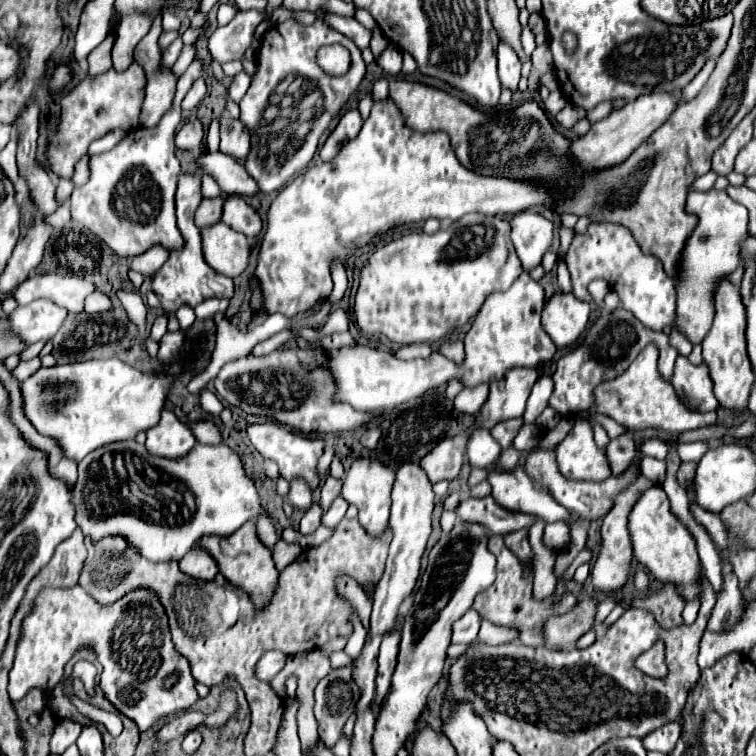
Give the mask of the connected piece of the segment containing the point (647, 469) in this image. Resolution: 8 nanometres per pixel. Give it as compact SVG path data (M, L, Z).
M642 456L640 460L640 470L646 478L654 480L656 484L662 484L664 482L664 476L666 476L666 462L664 460L656 460L656 458L650 458L650 456Z

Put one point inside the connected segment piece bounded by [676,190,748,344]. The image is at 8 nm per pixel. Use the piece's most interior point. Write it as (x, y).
(711, 255)

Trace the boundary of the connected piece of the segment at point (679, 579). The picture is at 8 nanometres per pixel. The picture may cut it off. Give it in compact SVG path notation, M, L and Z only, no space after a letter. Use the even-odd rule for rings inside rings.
M654 486L640 496L640 500L630 512L630 534L634 544L634 556L640 564L644 564L650 570L650 574L658 582L674 584L676 592L682 596L684 602L700 600L702 562L698 558L696 540L688 532L688 528L670 512L670 502L662 488Z

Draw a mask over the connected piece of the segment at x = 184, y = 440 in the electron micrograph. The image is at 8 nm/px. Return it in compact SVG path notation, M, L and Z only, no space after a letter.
M166 408L160 414L160 422L146 432L146 450L154 456L180 458L190 452L194 444L194 434Z

